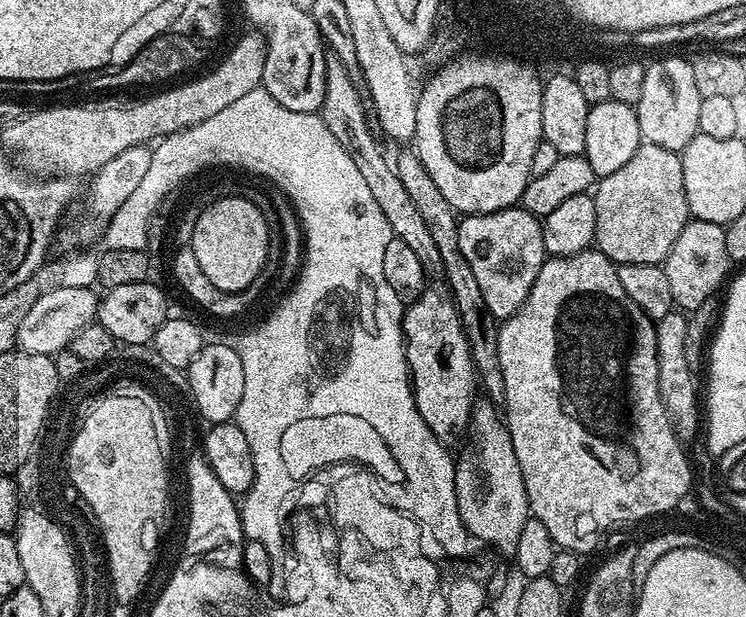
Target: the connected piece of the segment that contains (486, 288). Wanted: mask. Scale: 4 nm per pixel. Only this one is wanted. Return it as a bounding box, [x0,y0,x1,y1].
[458,206,546,322]

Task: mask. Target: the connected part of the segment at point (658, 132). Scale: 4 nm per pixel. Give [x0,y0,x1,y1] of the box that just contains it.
[634,56,701,153]

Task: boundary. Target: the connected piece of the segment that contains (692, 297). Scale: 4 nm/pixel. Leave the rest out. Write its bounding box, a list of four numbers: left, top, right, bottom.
[663,218,730,310]

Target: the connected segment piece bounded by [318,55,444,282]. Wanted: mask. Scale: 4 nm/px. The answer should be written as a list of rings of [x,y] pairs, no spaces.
[[[329,55],[324,62],[324,101],[318,113],[326,130],[330,130],[334,138],[338,138],[338,146],[342,146],[342,150],[350,154],[354,166],[358,166],[358,174],[362,174],[374,202],[378,202],[378,210],[382,210],[382,214],[386,214],[386,222],[390,222],[393,237],[400,239],[414,250],[414,255],[421,263],[424,275],[429,281],[443,281],[442,254],[438,254],[438,246],[434,246],[434,238],[430,238],[426,221],[419,216],[410,194],[406,194],[406,189],[398,179],[396,169],[390,163],[389,157],[387,160],[380,153],[380,146],[364,118],[364,106],[360,102],[360,95],[359,89],[346,74],[346,66],[342,66],[337,56]]]

